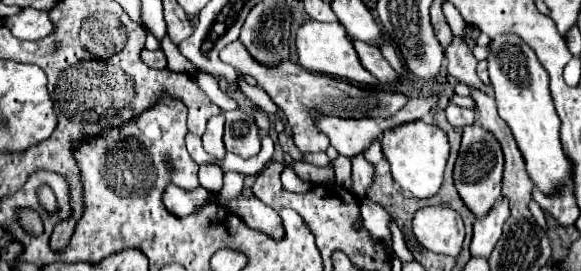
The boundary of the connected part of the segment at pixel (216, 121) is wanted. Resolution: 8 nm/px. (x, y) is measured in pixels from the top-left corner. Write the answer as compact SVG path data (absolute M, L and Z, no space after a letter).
M223 114L213 116L207 122L207 130L203 134L203 146L209 154L213 154L215 158L223 158L225 156L225 146L223 146Z

